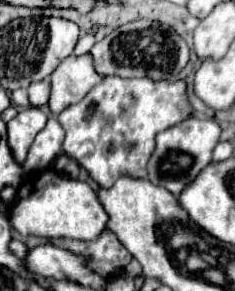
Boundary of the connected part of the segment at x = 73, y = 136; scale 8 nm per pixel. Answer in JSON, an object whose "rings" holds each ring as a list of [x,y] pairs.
{"rings":[[[106,76],[84,100],[58,114],[58,122],[66,130],[62,148],[88,170],[100,188],[112,188],[120,176],[146,178],[146,166],[156,148],[156,134],[180,124],[190,114],[186,80]]]}

